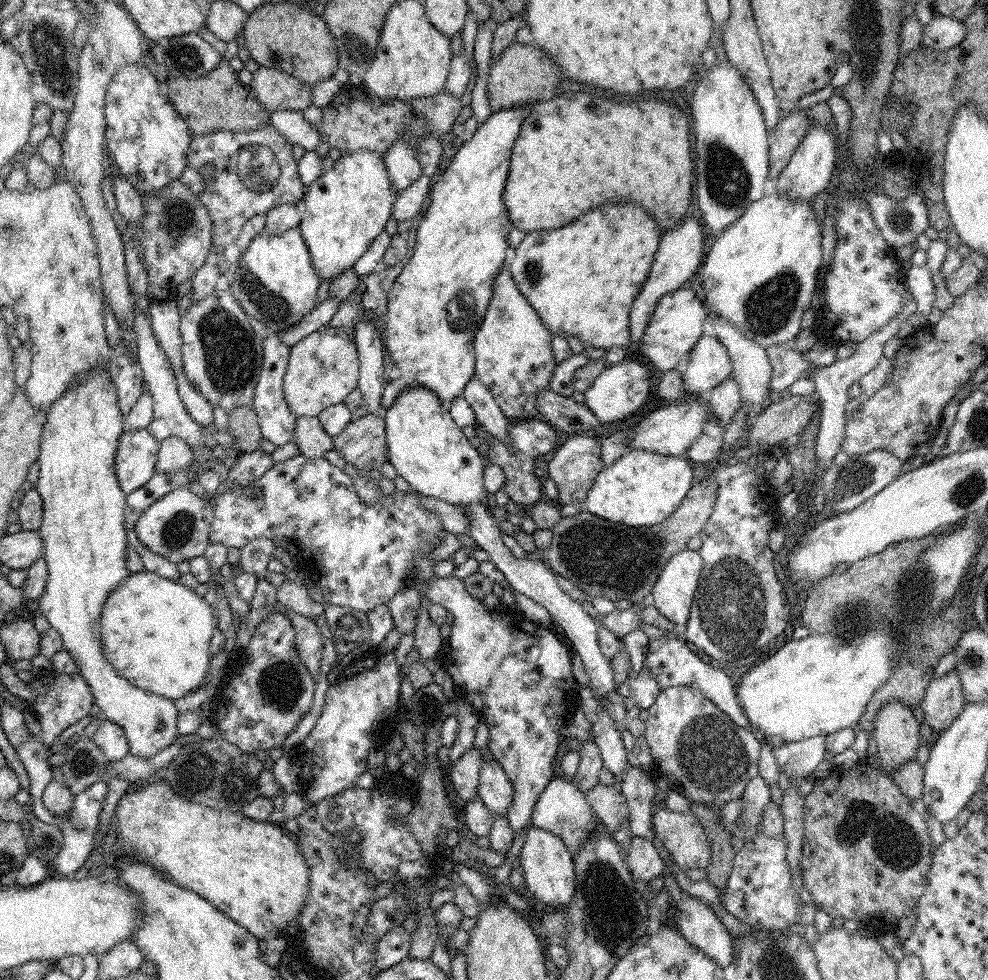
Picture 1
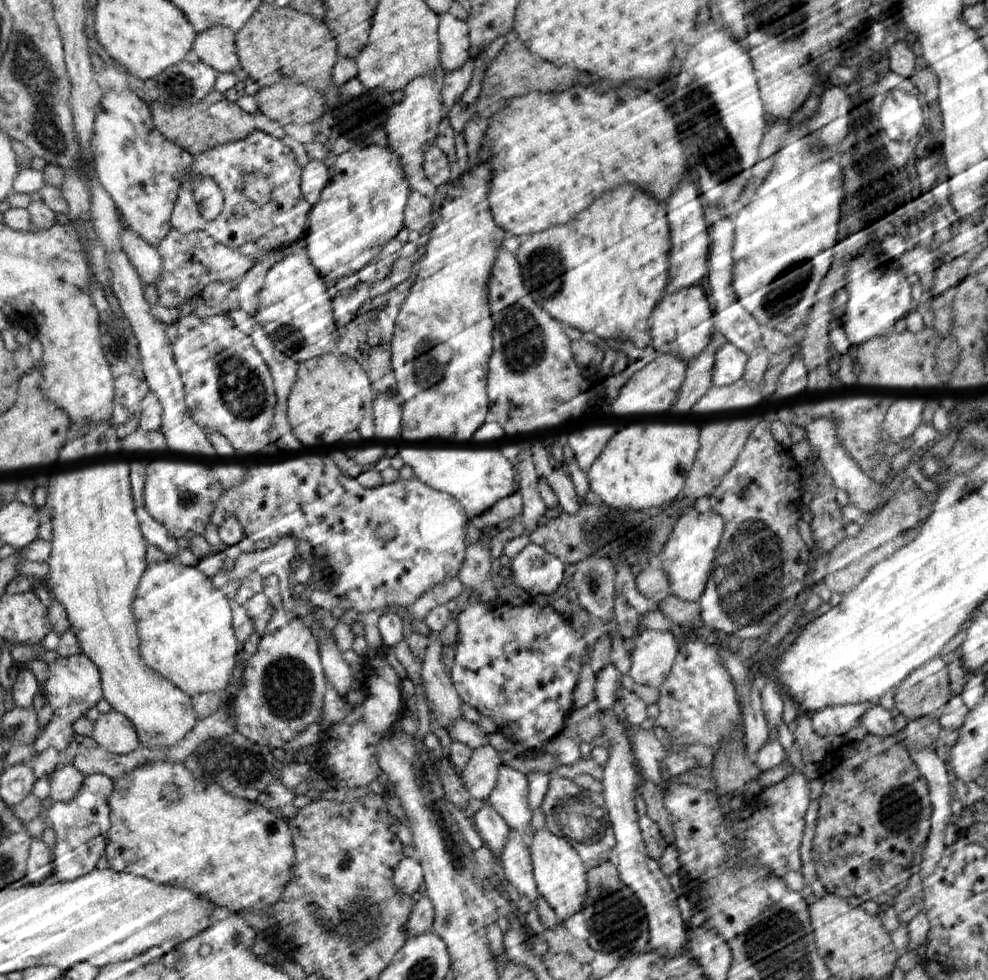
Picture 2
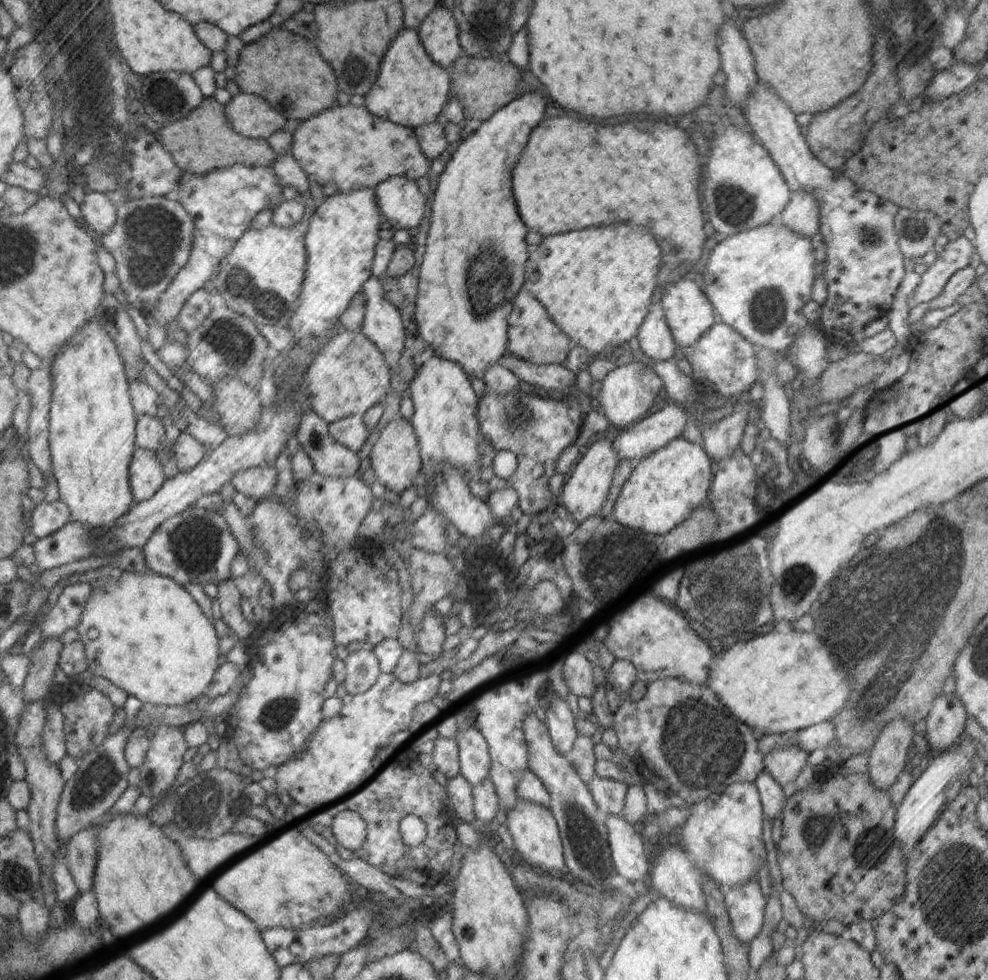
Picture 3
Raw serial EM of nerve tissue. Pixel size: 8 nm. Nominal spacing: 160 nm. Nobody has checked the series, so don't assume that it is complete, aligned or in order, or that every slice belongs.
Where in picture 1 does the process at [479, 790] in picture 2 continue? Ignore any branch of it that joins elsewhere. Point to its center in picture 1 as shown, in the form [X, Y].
[466, 774]

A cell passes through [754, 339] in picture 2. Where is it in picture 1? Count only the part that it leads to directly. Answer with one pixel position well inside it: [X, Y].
[751, 369]

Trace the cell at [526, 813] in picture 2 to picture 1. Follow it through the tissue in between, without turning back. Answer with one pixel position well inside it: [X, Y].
[496, 789]

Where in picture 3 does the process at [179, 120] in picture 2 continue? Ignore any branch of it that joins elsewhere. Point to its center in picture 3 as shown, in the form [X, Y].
[203, 143]

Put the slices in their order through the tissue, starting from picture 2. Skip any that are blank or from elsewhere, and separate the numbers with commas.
2, 1, 3

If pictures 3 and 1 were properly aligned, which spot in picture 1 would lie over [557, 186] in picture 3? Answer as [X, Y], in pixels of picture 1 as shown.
[556, 183]

